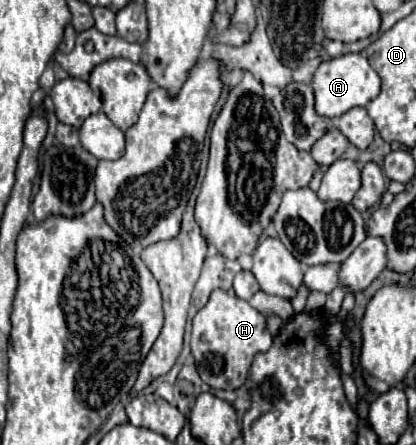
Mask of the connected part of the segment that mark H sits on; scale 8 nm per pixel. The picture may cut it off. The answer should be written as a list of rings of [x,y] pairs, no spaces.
[[[214,290],[208,304],[194,316],[190,344],[200,378],[212,388],[236,390],[246,382],[254,354],[266,352],[272,346],[272,334],[266,328],[266,316],[246,300],[226,290]]]

